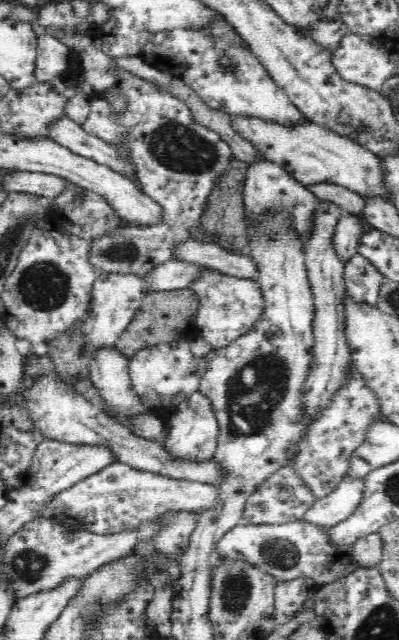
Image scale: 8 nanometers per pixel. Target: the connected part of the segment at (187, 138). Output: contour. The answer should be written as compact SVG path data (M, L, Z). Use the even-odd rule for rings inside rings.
M115 62L116 81L108 90L118 90L125 97L127 108L124 113L113 113L111 103L107 100L92 100L90 113L82 124L85 132L102 138L112 145L123 146L128 140L128 152L132 163L136 167L137 183L139 188L147 194L147 197L156 201L164 209L164 220L161 223L147 227L123 226L118 230L101 236L95 242L91 242L91 265L97 274L133 273L145 277L157 266L162 266L169 260L176 258L179 244L192 239L191 230L200 225L200 219L204 212L206 202L215 186L216 178L221 176L225 169L230 168L231 159L235 159L231 147L213 129L194 121L190 108L171 93L163 93L140 76L119 67Z

